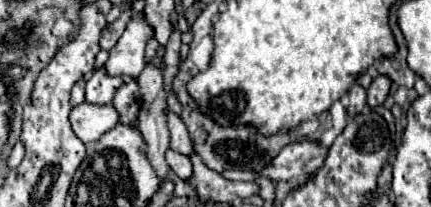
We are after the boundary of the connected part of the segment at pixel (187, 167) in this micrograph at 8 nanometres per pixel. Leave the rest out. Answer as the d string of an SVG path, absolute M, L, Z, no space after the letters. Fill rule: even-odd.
M171 148L167 150L167 164L171 166L171 170L181 178L181 180L190 181L193 176L191 170L191 160L189 156L183 156L179 152L173 152Z

